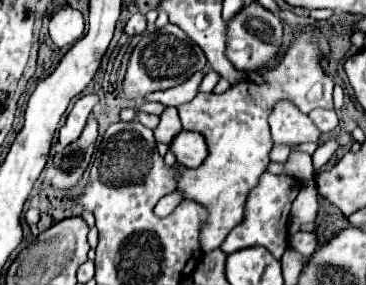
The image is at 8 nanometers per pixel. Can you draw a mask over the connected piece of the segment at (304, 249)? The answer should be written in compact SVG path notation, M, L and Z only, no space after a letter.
M302 231L290 235L288 243L290 243L290 249L298 251L300 255L310 255L316 249L316 245L318 245L314 233L302 233Z

